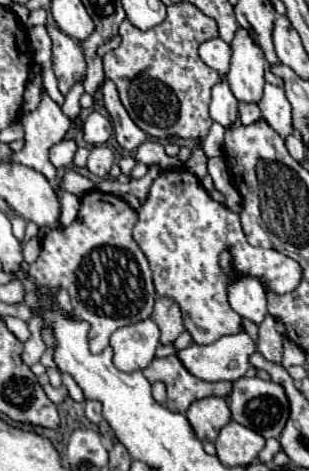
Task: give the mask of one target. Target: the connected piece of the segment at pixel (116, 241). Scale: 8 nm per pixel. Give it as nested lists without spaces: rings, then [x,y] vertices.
[[[93,189],[81,197],[81,209],[69,227],[51,229],[43,235],[41,255],[29,265],[29,275],[39,283],[51,289],[67,289],[73,313],[91,325],[91,353],[101,353],[115,329],[143,321],[153,311],[155,289],[151,269],[131,235],[135,223],[137,213],[127,201]]]

